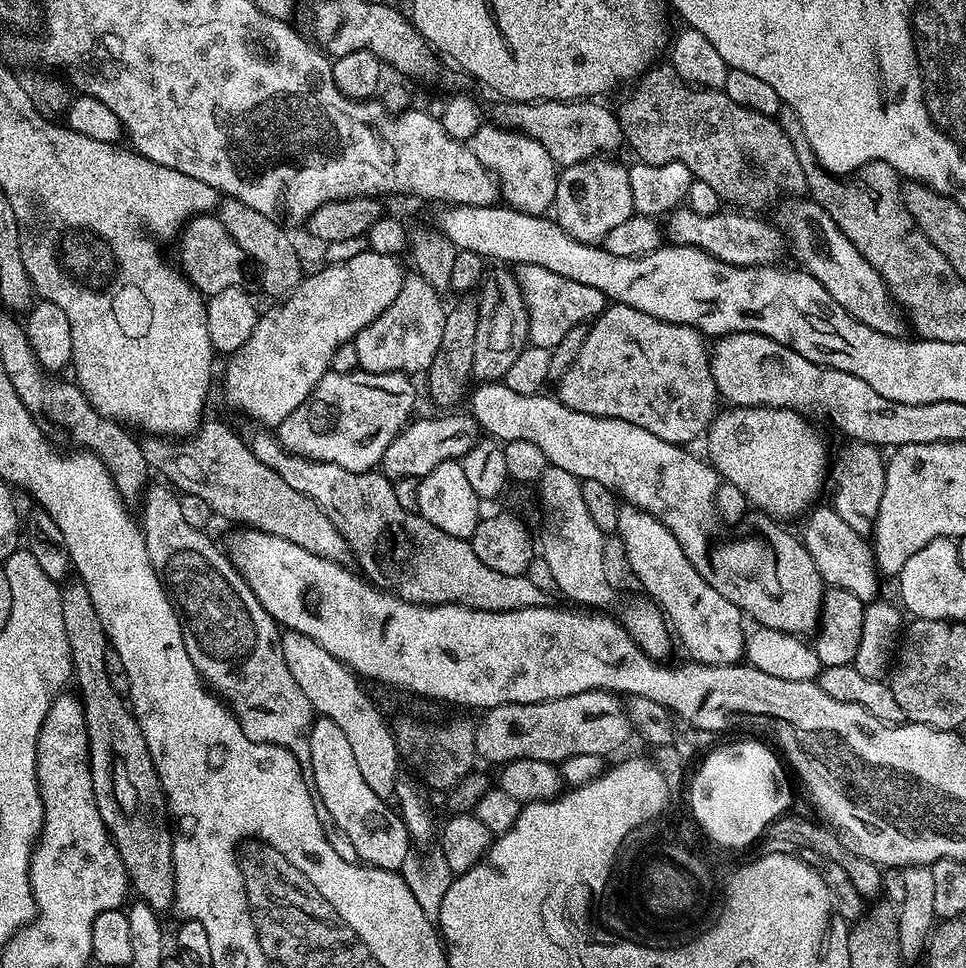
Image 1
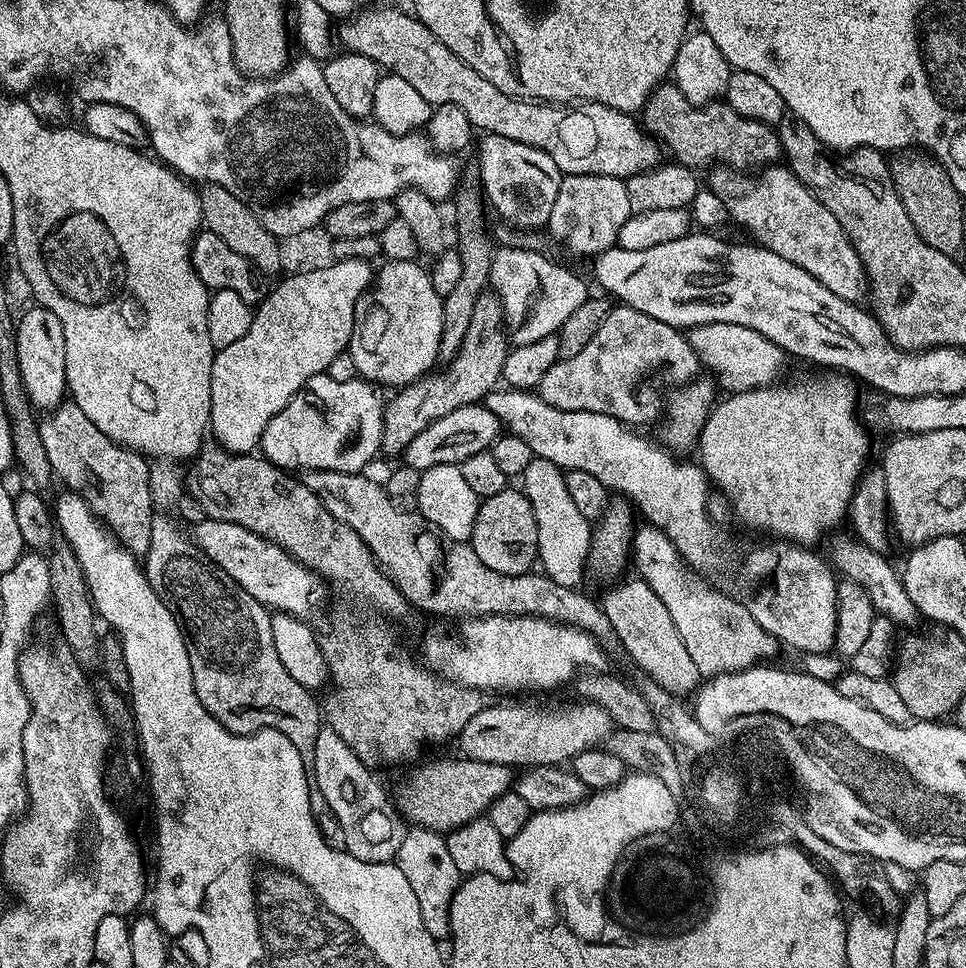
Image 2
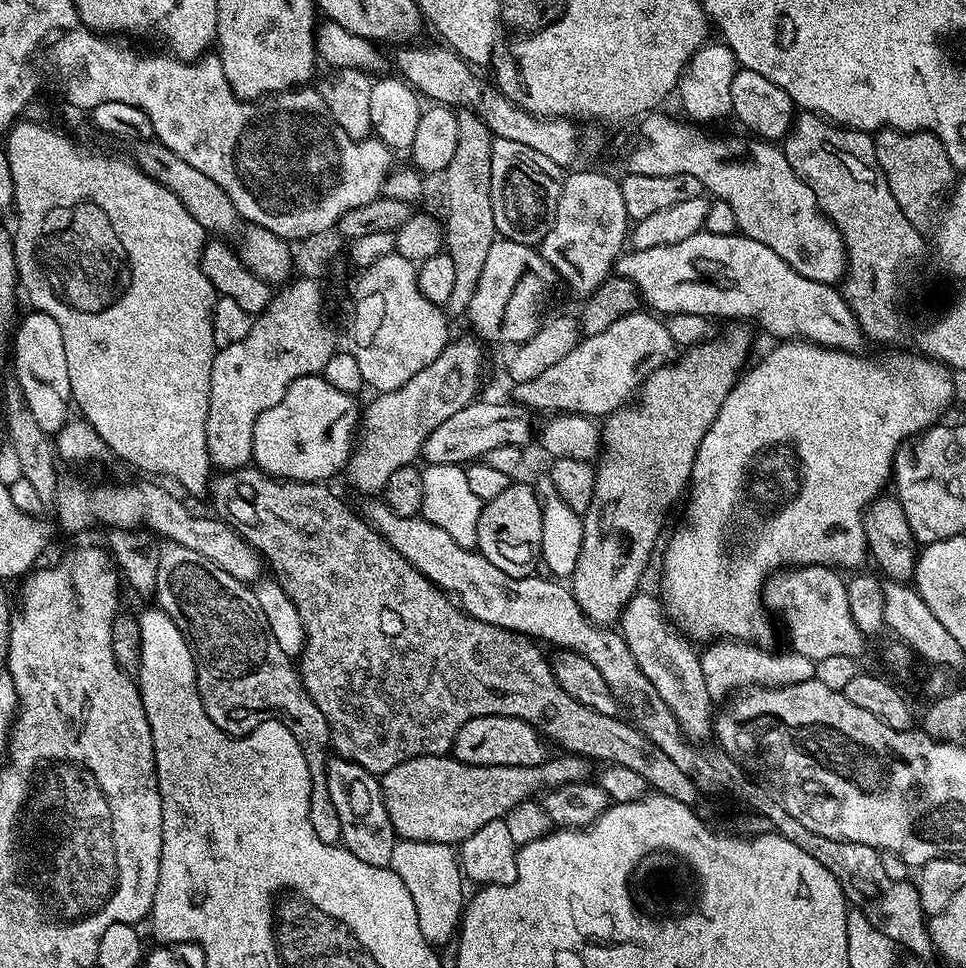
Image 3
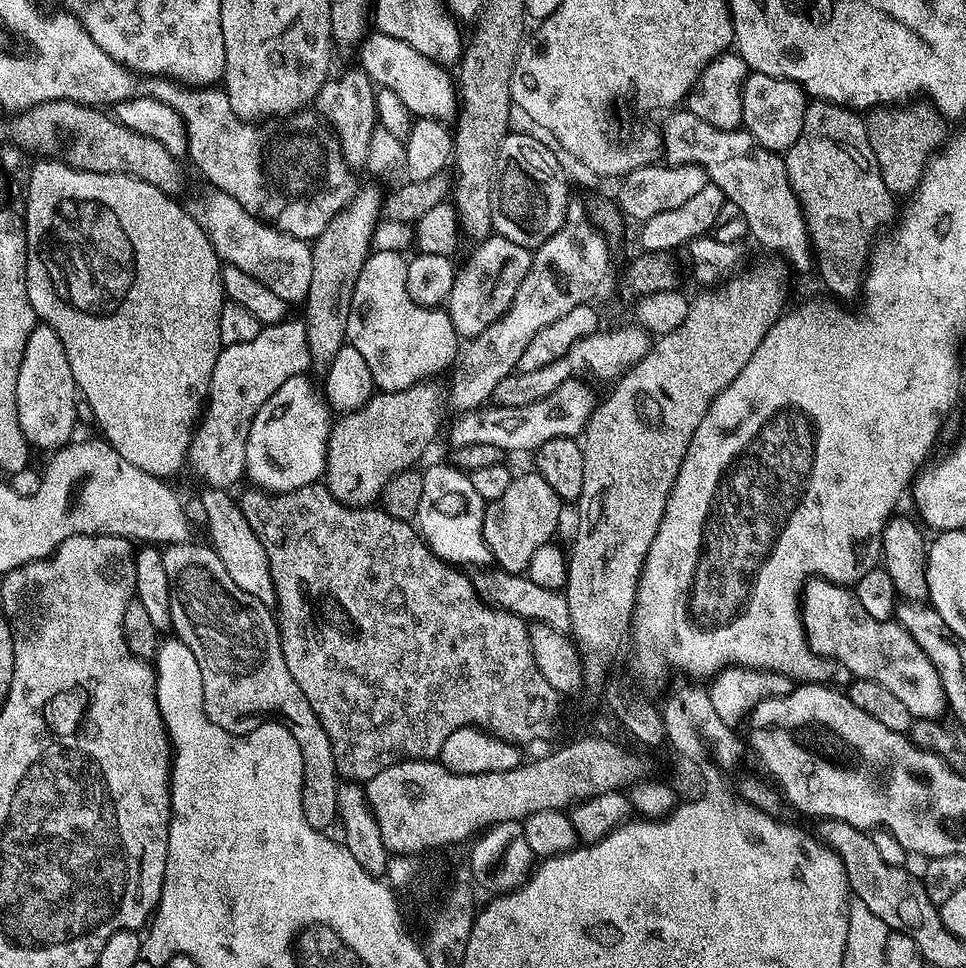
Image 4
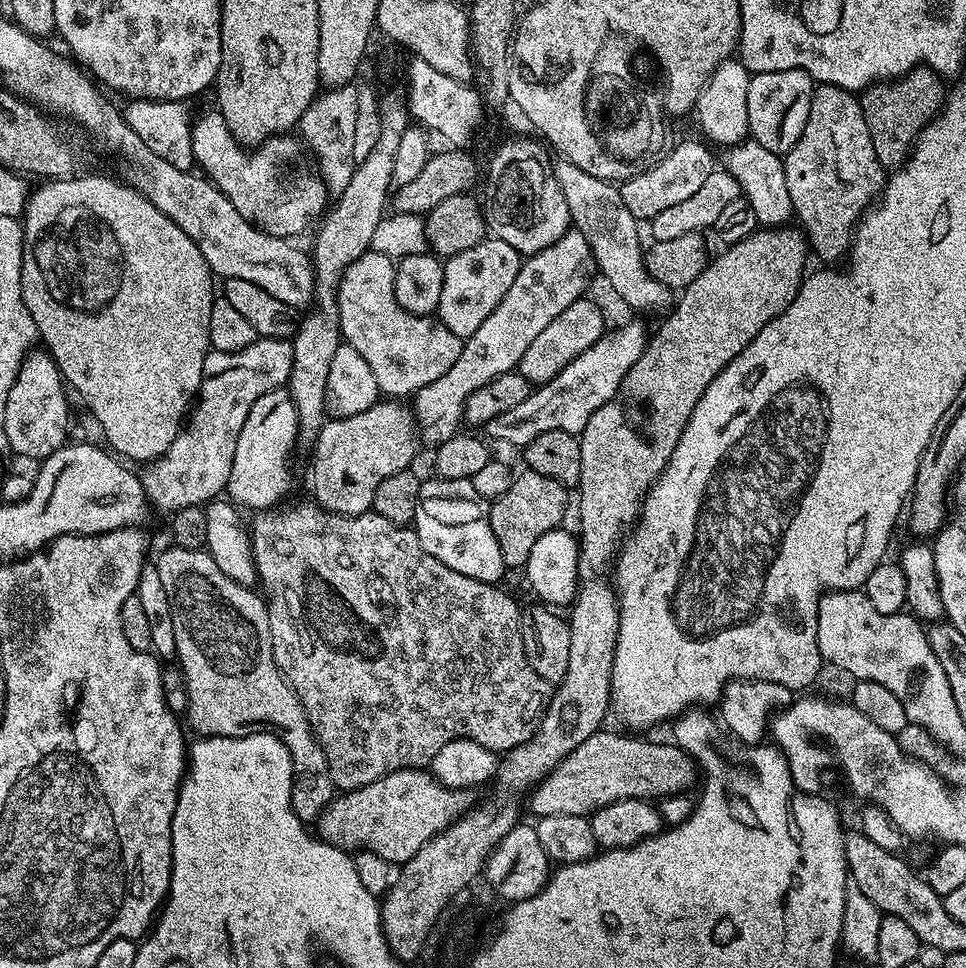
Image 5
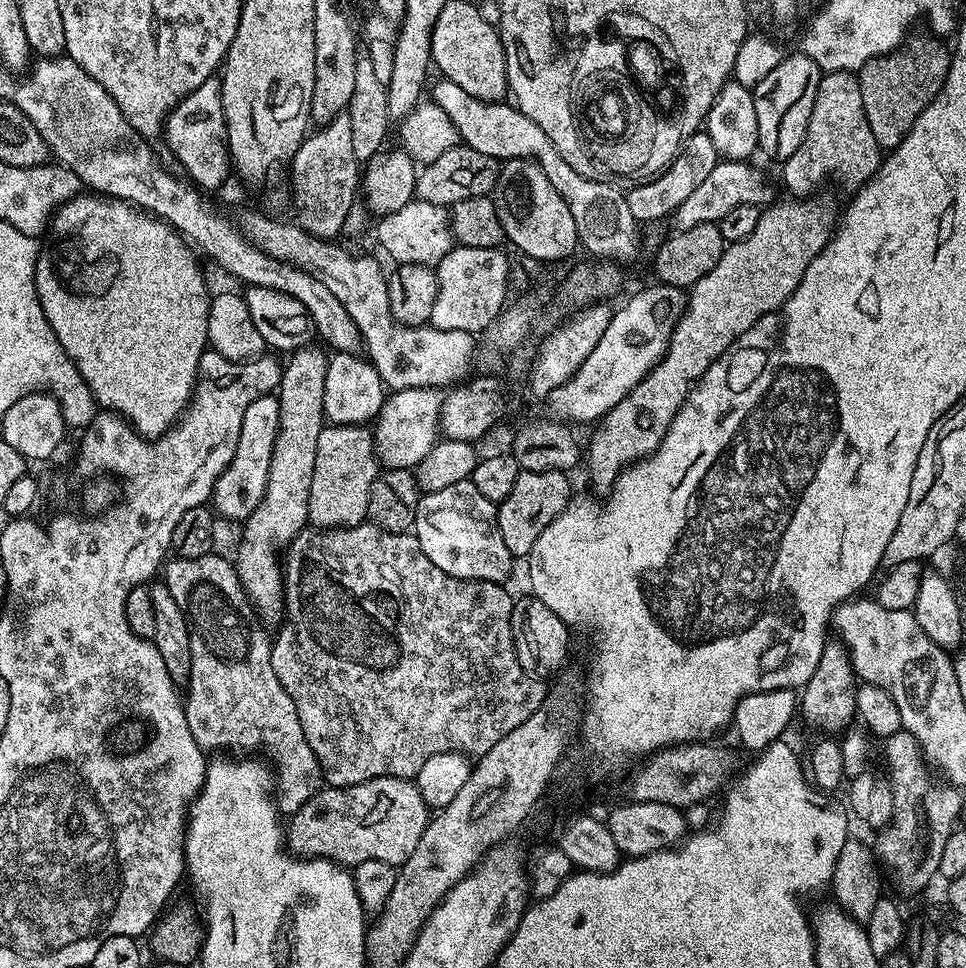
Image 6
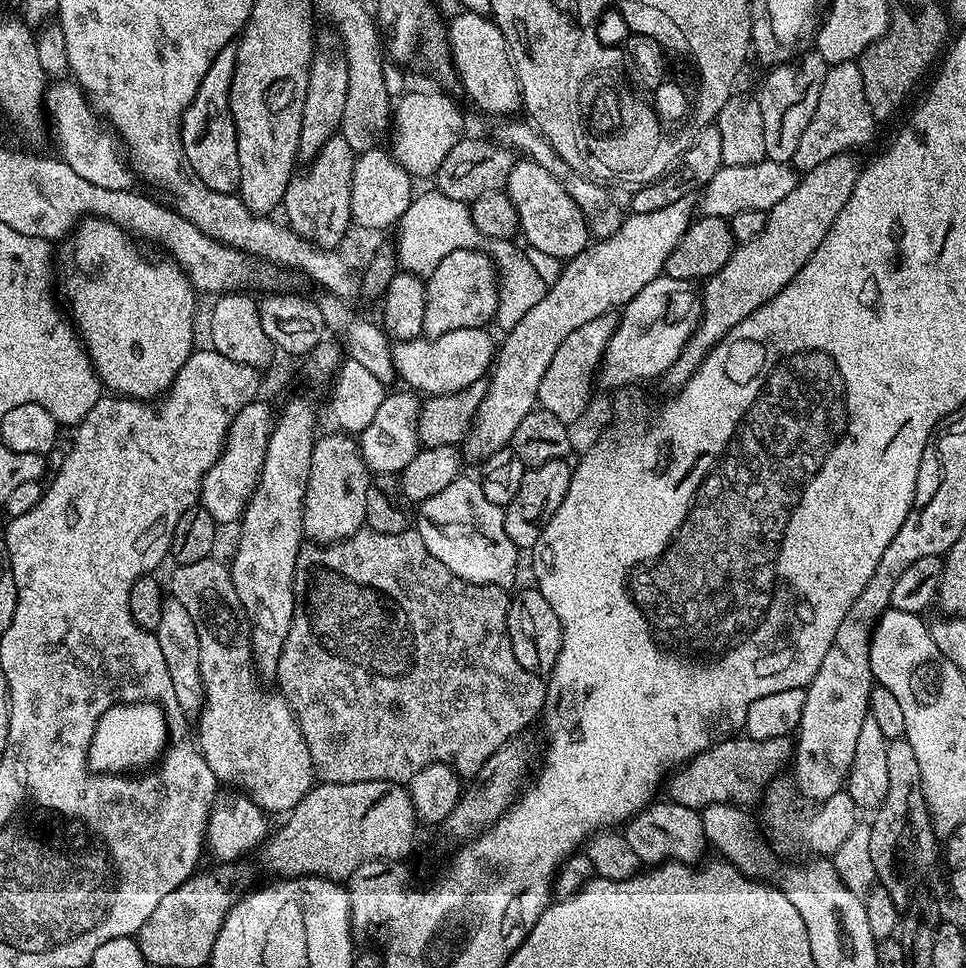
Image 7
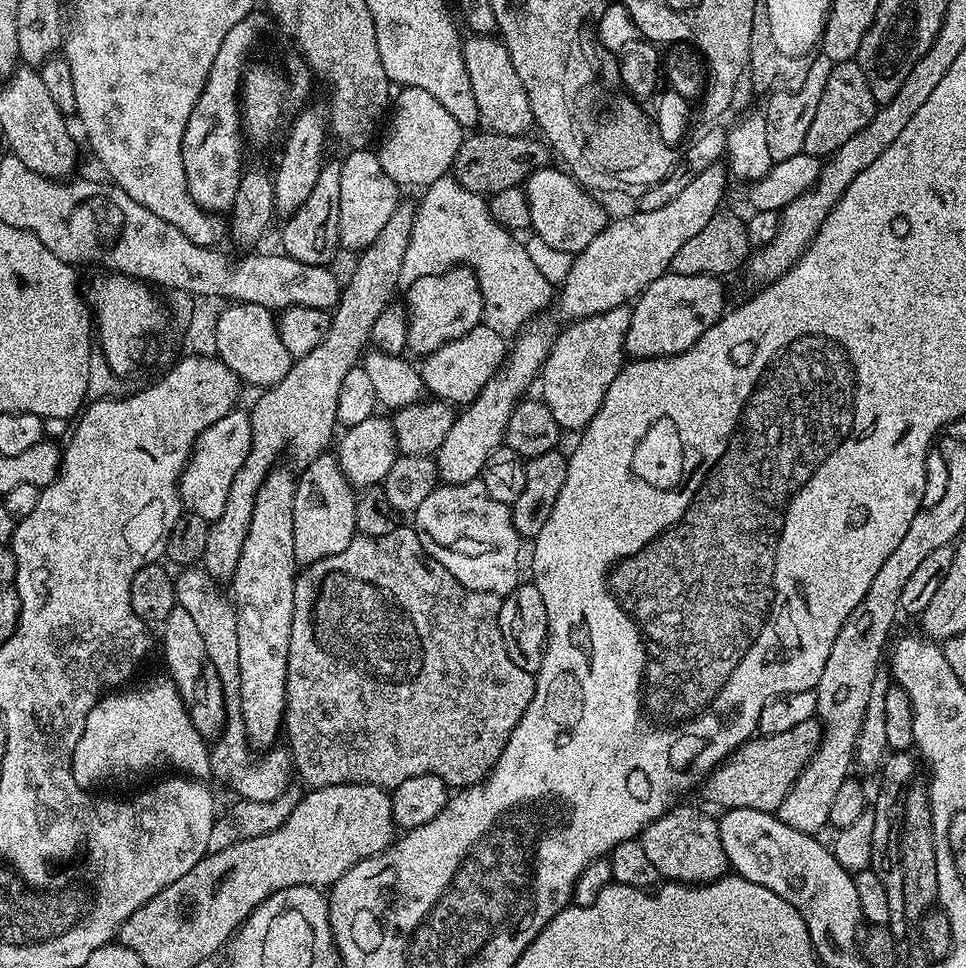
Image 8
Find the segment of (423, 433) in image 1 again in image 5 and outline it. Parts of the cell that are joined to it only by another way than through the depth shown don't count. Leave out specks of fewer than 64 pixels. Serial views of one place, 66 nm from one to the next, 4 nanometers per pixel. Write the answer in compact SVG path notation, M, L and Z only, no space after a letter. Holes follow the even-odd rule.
M632 320L613 332L612 329L605 331L594 346L578 354L578 358L574 358L574 362L566 365L555 378L533 387L519 406L506 410L506 414L498 414L498 418L488 423L486 432L504 444L517 446L534 442L534 438L538 438L538 434L546 434L546 430L566 430L571 436L579 437L590 414L614 398L624 376L632 369L634 362L642 358L645 343L646 332L644 336L644 324L640 320Z

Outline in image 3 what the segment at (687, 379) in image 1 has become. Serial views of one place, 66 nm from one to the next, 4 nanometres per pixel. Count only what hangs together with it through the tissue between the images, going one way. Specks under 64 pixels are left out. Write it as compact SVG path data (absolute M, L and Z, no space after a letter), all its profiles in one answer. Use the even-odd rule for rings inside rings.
M648 310L628 313L600 334L585 335L566 358L542 370L538 378L515 385L511 399L533 413L606 418L625 407L639 393L648 376L673 363L677 352L678 345L670 338L667 323L659 315Z

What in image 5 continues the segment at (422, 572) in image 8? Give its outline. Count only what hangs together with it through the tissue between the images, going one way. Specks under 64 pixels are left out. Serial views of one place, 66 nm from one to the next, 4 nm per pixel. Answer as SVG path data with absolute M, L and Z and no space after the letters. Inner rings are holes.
M315 502L283 508L260 510L253 515L256 517L250 520L252 555L259 583L264 583L274 662L280 667L281 674L296 691L306 710L306 718L326 754L330 778L337 789L361 788L403 768L424 768L431 765L434 754L438 754L438 750L442 750L442 746L446 746L446 742L451 740L473 740L486 746L491 752L503 754L532 737L540 717L544 715L550 685L541 676L534 674L534 666L530 666L526 658L520 629L522 608L521 605L516 605L514 597L503 592L496 584L466 578L466 574L450 570L450 566L438 562L438 558L422 550L422 542L418 542L415 527L392 524L374 511L369 510L357 516L343 516L324 511ZM280 604L292 624L280 624Z

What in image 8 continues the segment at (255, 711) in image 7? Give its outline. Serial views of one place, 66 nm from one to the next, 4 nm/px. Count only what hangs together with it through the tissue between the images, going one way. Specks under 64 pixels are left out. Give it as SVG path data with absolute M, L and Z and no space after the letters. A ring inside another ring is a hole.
M185 567L175 577L176 603L182 610L187 610L190 618L198 625L198 630L206 642L206 654L210 654L210 662L214 662L214 670L224 683L225 689L232 690L240 683L238 670L238 622L233 601L219 588L217 577L205 572L203 567ZM236 706L229 707L226 712L224 731L210 748L211 775L217 776L226 787L233 788L237 792L236 796L241 800L249 801L256 806L270 803L271 800L289 791L288 779L294 776L294 760L289 749L284 746L280 747L273 747L267 753L268 760L252 760L253 749L248 742L240 709Z

